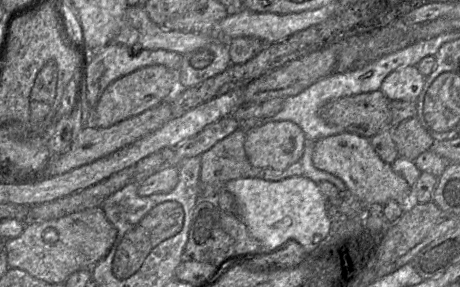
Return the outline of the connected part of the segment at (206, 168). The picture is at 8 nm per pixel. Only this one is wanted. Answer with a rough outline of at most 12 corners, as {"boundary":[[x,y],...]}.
{"boundary":[[238,129],[199,156],[201,199],[251,178]]}

